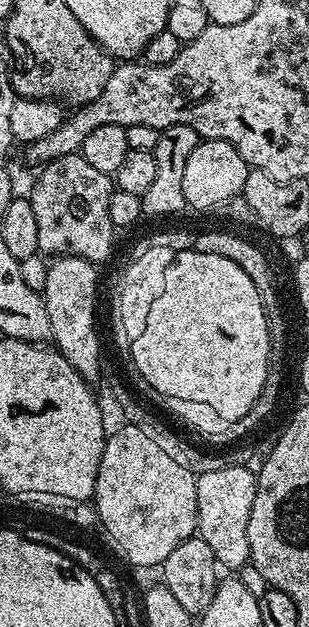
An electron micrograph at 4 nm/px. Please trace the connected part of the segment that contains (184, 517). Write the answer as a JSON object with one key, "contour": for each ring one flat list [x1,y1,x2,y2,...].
{"contour":[[121,425,116,432,109,434,104,441,102,461,98,465,98,481,94,506,99,515,99,526,104,527,112,543,124,554,128,563,136,567,159,568,182,545,182,541,197,534,196,514,198,513,198,493,196,492,196,475,178,465,169,454,165,454,157,442,129,425]]}

